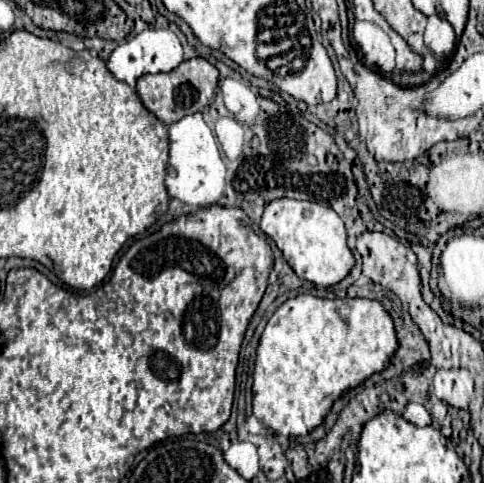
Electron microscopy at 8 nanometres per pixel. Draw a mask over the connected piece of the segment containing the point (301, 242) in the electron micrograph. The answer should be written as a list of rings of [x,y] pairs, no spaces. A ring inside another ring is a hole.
[[[288,197],[274,199],[262,213],[260,229],[278,245],[296,275],[308,279],[314,285],[332,287],[340,283],[354,267],[354,255],[346,245],[344,223],[330,207]]]

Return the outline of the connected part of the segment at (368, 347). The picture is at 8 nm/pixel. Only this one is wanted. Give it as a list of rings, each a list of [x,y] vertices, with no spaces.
[[[296,295],[284,301],[268,319],[254,365],[252,413],[276,435],[304,437],[322,423],[332,403],[348,389],[358,387],[372,373],[386,367],[398,347],[394,323],[378,301],[372,299],[320,299],[314,295]]]

